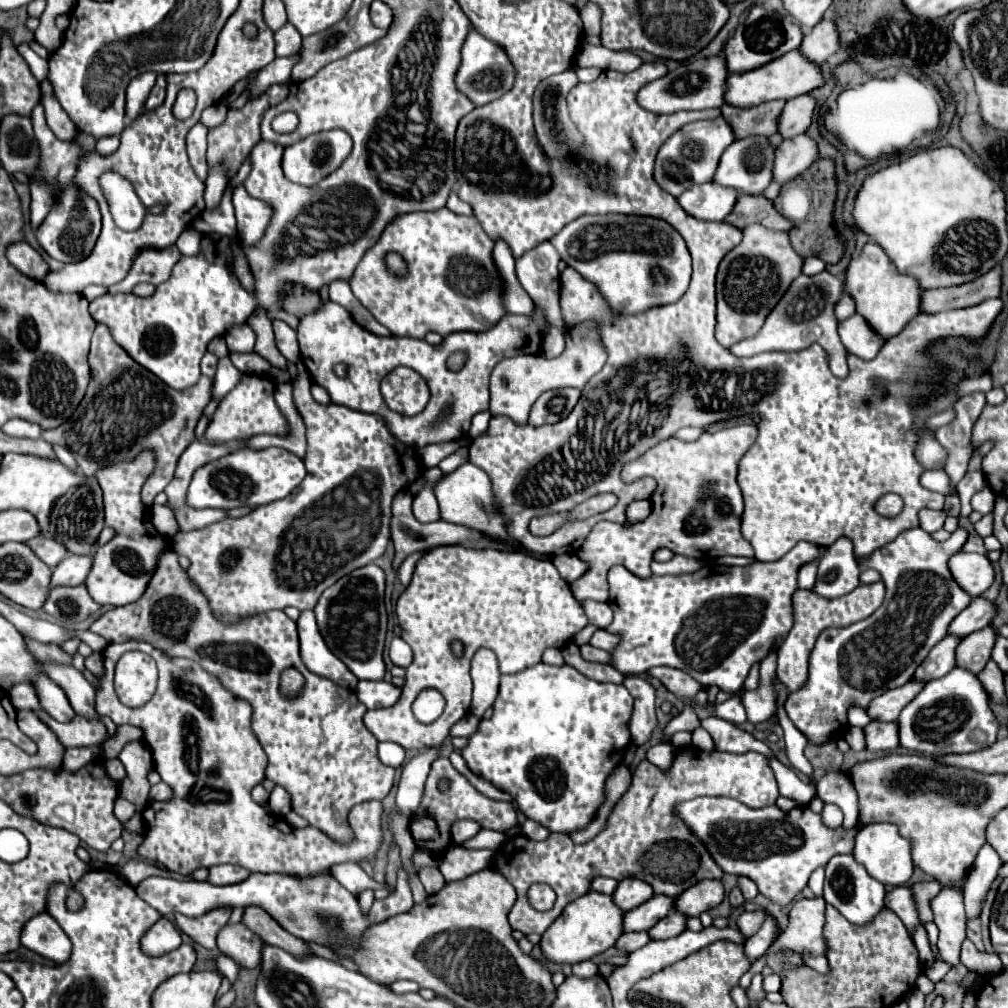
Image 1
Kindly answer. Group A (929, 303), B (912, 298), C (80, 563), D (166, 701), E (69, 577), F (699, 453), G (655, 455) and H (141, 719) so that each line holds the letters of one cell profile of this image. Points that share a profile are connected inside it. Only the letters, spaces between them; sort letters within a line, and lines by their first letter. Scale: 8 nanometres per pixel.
A
B
C E
D H
F G

